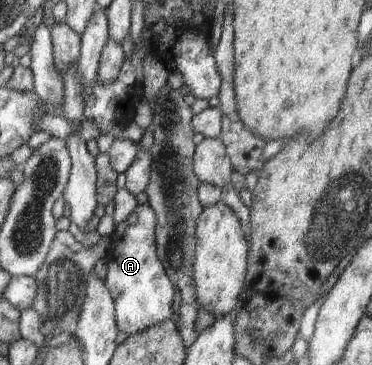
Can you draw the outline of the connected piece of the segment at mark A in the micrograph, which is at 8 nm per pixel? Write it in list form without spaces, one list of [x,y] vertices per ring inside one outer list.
[[[149,203],[137,204],[133,212],[115,226],[108,238],[111,245],[103,258],[108,268],[104,282],[115,304],[117,327],[128,336],[172,319],[172,300],[176,290],[167,270],[158,260],[156,223],[156,215]]]

